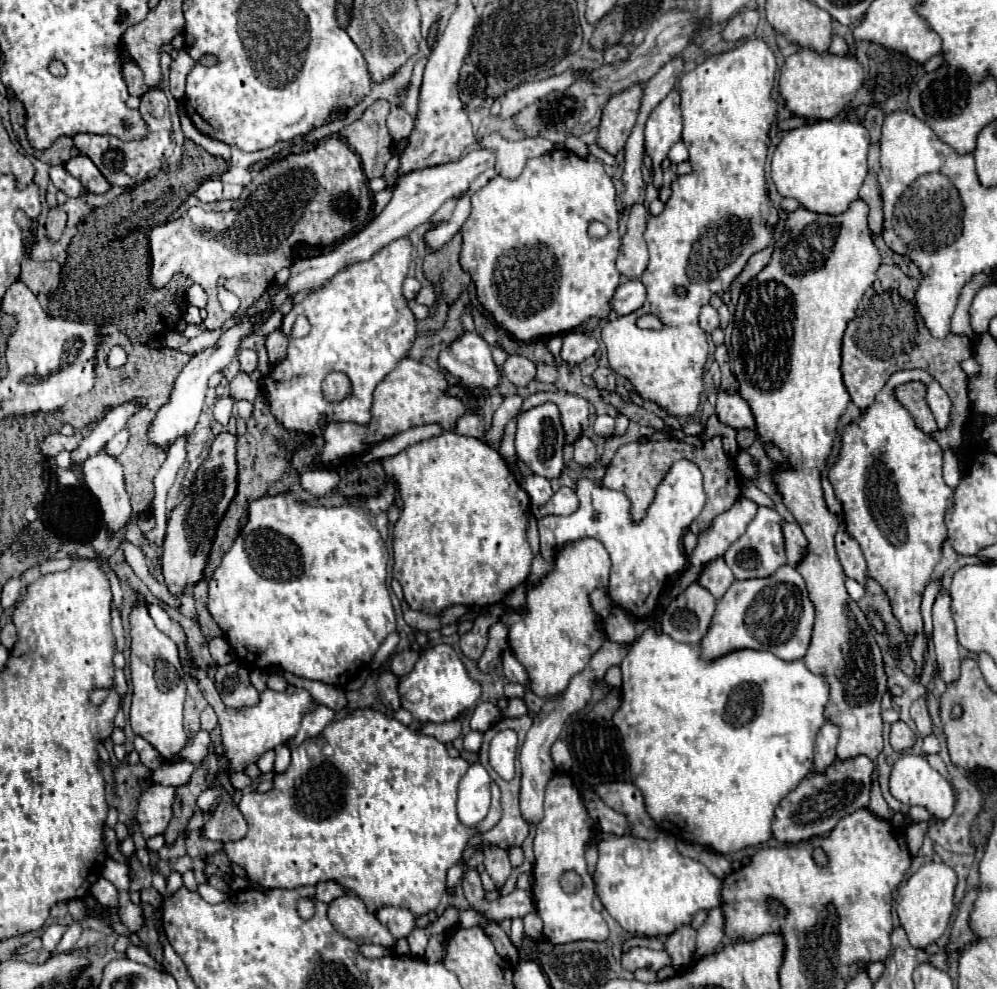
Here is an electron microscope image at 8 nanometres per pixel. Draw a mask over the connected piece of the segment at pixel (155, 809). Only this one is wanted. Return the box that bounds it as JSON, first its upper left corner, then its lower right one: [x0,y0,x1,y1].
[139,786,173,838]

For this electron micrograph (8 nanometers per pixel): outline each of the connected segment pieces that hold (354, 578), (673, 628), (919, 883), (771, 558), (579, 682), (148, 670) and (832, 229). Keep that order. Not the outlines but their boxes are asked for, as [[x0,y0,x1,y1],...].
[[209,486,395,688],[661,582,713,644],[897,862,957,946],[723,506,787,580],[519,640,627,822],[129,600,187,758],[731,200,887,760]]

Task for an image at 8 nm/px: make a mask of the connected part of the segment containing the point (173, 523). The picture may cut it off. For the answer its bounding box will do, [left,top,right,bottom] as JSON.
[163,432,237,594]

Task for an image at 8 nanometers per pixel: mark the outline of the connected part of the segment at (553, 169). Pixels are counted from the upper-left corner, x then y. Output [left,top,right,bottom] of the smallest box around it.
[461,150,621,342]

